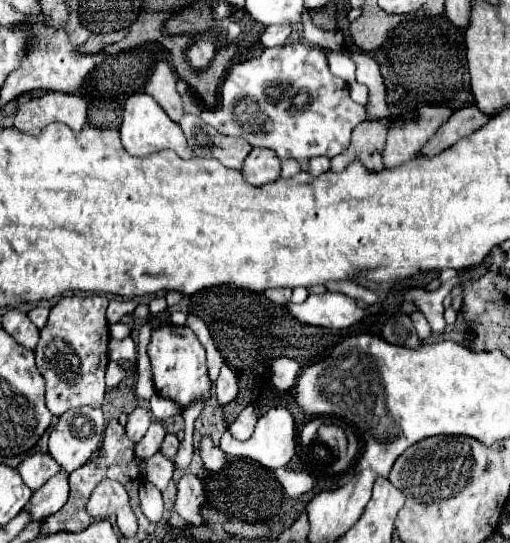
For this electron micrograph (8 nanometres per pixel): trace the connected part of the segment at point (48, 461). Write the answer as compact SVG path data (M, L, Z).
M36 453L32 457L26 457L22 461L22 465L18 467L20 477L24 479L24 483L36 491L40 489L50 477L54 477L62 467L58 467L58 463L54 463L54 459L48 453Z

